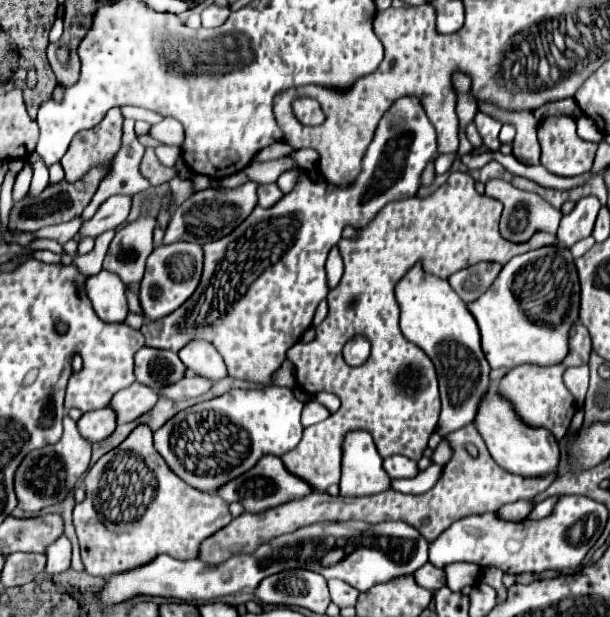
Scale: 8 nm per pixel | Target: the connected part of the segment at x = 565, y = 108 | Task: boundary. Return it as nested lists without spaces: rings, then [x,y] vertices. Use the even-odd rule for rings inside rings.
[[[563,99],[563,101],[555,101],[555,103],[547,103],[539,109],[533,111],[533,115],[541,121],[549,115],[569,115],[569,117],[579,117],[581,115],[581,109],[579,105],[573,101],[573,99]]]

